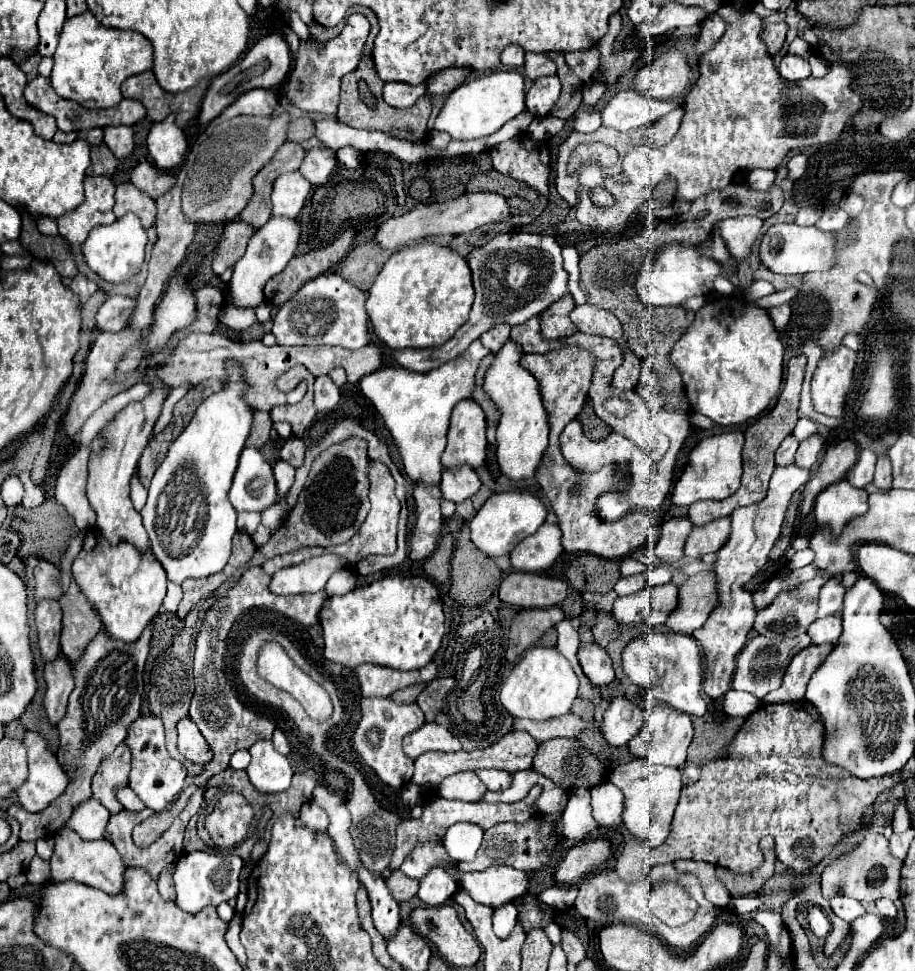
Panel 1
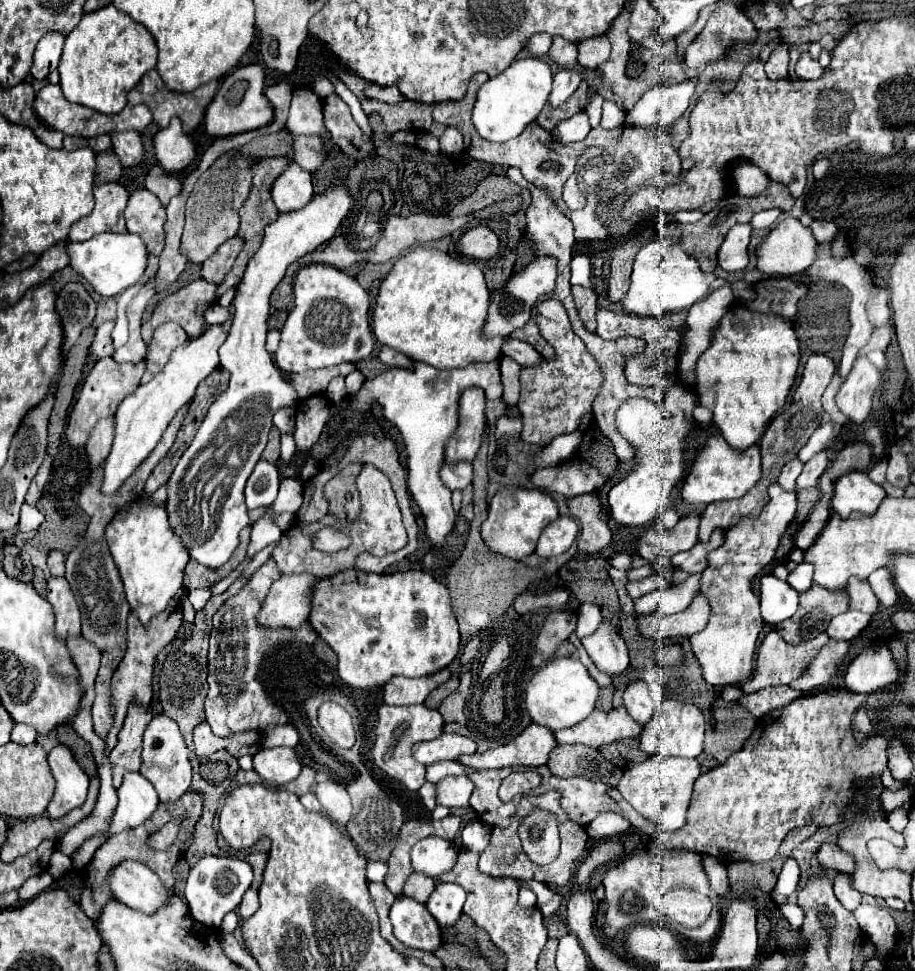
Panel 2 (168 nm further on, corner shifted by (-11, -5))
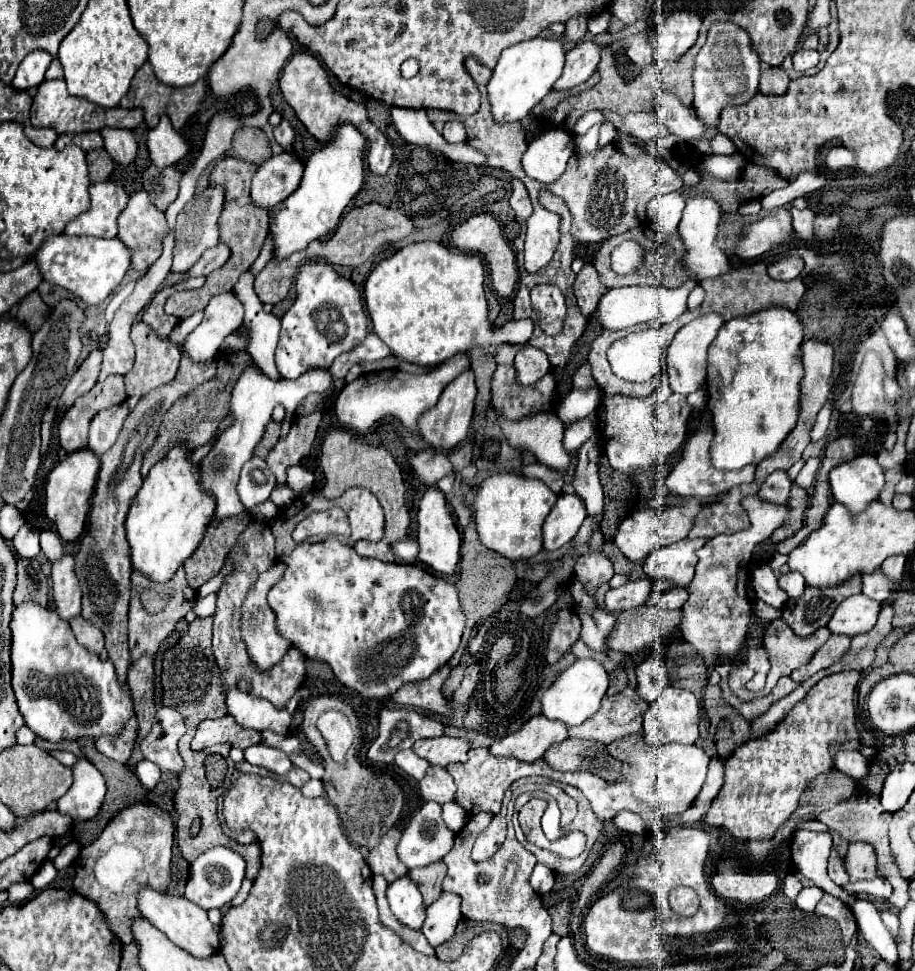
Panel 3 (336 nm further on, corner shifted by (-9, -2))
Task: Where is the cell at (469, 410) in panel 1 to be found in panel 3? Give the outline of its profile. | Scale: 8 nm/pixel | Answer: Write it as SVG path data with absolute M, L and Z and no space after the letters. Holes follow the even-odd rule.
M463 371L459 373L441 393L439 403L435 409L423 413L417 421L417 429L421 439L437 449L437 451L451 451L453 447L457 447L469 431L471 425L471 417L473 417L473 405L475 405L475 395L477 395L477 387L475 387L475 377L473 371Z

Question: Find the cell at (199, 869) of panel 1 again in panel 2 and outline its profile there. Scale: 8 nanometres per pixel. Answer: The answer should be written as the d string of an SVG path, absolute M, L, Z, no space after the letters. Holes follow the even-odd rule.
M205 856L201 858L189 872L185 898L189 904L189 914L209 928L219 928L221 920L227 912L235 910L241 904L241 896L249 890L253 878L253 870L247 862L239 858L221 858L221 856Z

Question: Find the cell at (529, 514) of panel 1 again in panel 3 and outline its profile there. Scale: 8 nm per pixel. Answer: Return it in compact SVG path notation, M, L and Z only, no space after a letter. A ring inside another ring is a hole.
M515 473L491 475L463 495L463 505L467 505L467 509L475 517L479 541L487 549L511 561L531 559L541 551L543 547L541 527L547 513L553 509L555 501L557 495L543 481Z

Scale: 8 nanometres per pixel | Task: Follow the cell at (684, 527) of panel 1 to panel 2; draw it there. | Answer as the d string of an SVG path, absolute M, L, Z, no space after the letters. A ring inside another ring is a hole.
M685 516L673 530L663 528L661 524L647 530L639 540L639 554L655 562L657 558L671 558L677 552L685 552L695 546L695 532L699 530L699 516Z

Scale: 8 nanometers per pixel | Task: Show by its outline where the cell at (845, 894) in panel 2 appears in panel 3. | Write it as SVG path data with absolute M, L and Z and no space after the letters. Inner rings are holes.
M837 847L831 849L831 857L829 857L829 877L837 885L845 885L849 881L849 875L847 875L845 863L843 863L843 857L837 853Z

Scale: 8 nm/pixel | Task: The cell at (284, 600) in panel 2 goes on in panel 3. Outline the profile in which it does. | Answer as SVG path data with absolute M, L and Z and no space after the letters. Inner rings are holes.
M275 563L269 571L261 573L259 579L253 583L253 589L247 593L243 605L241 605L241 639L245 643L247 655L251 659L251 663L259 669L259 671L269 671L271 667L275 667L275 663L281 663L283 655L287 653L287 641L277 633L275 629L275 613L271 611L271 607L267 605L267 593L271 589L271 585L275 581L279 581L279 577L283 575L283 563Z

